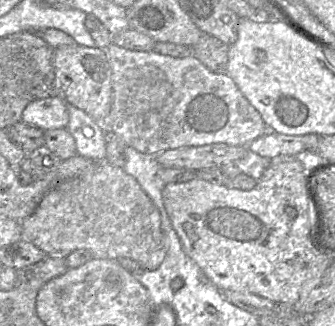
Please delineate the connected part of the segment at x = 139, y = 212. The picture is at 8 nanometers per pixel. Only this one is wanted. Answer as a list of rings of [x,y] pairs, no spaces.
[[[107,160],[95,161],[79,176],[55,185],[43,197],[34,213],[20,223],[23,238],[44,251],[48,257],[65,259],[72,252],[82,249],[91,252],[96,259],[133,259],[145,270],[152,271],[159,268],[167,254],[167,240],[157,206],[134,177]]]

